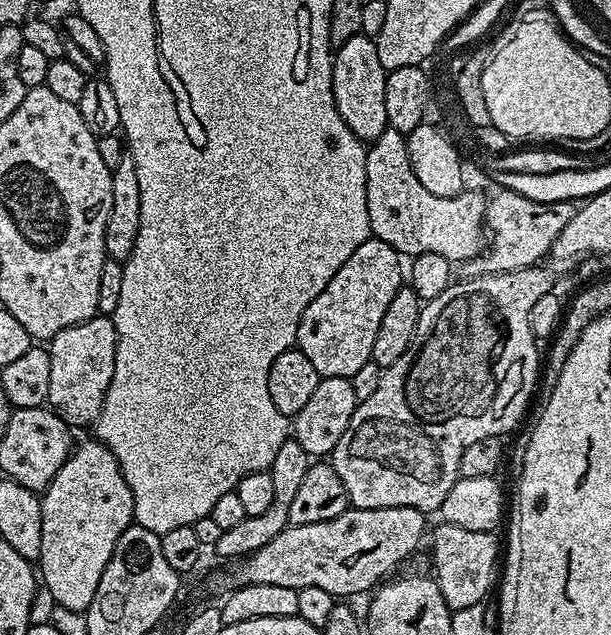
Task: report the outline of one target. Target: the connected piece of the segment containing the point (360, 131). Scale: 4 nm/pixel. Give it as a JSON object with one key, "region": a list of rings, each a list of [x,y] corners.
{"region":[[[368,35],[351,37],[341,47],[336,48],[333,56],[333,96],[335,109],[339,109],[339,117],[363,141],[378,139],[389,126],[387,121],[387,93],[385,92],[385,76],[387,72],[379,61],[376,42]]]}

